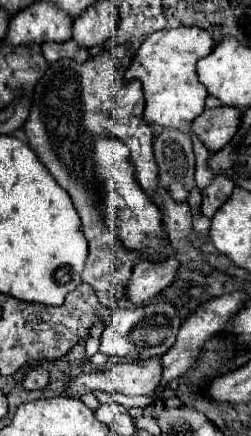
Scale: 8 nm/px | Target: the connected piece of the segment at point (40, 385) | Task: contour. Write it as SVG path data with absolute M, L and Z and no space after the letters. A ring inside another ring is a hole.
M34 367L24 379L24 387L30 389L30 391L32 389L44 389L48 385L48 381L50 381L48 371L44 367Z

